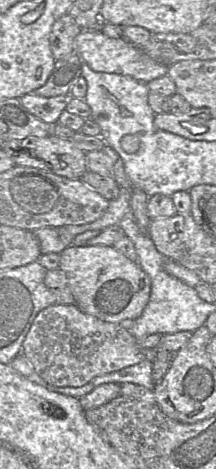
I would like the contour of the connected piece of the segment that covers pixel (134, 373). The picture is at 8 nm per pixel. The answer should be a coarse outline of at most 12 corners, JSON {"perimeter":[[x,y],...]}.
{"perimeter":[[152,361],[97,376],[87,384],[133,383],[153,391]]}

